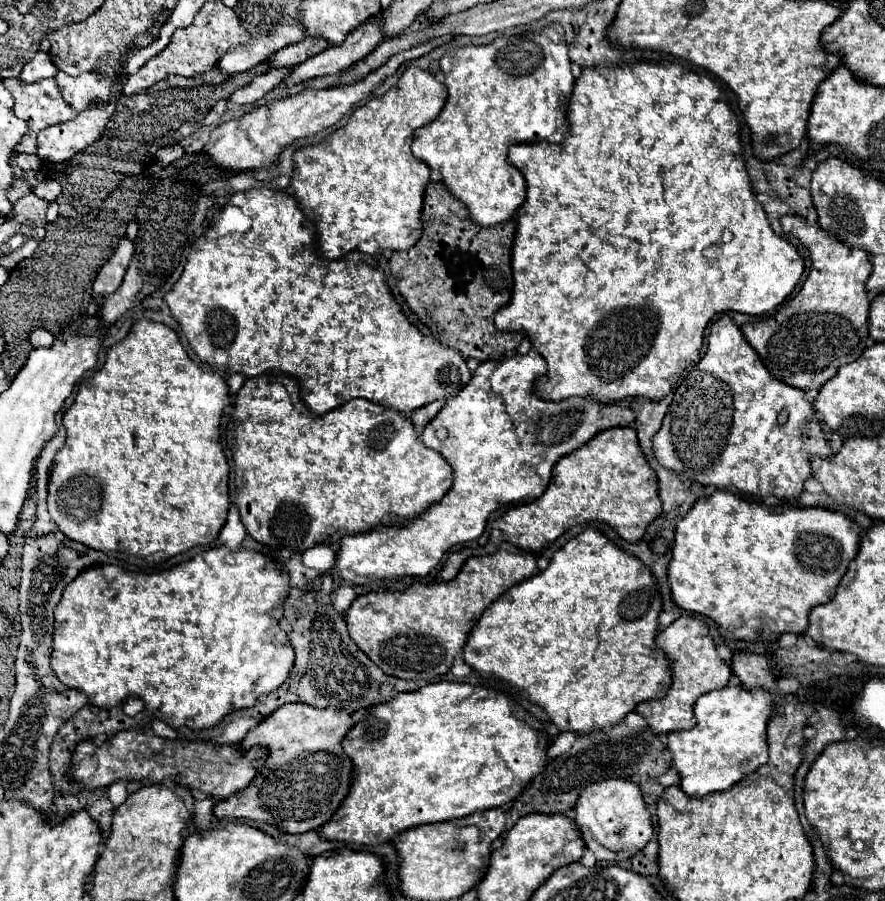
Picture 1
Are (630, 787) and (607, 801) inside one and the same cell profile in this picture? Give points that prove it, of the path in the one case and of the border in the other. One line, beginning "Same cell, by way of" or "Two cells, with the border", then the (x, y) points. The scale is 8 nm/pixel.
Same cell, by way of (619, 795)

